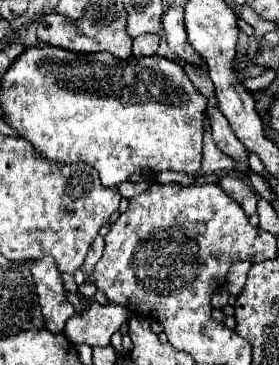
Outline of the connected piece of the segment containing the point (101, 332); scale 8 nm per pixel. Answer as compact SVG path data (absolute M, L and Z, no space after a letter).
M94 303L88 311L74 313L74 316L66 321L63 333L74 345L84 343L84 345L90 345L90 347L104 347L104 345L110 343L110 337L120 329L120 325L128 322L129 319L130 311L120 307L120 305L106 305L106 307L102 307L102 305Z

